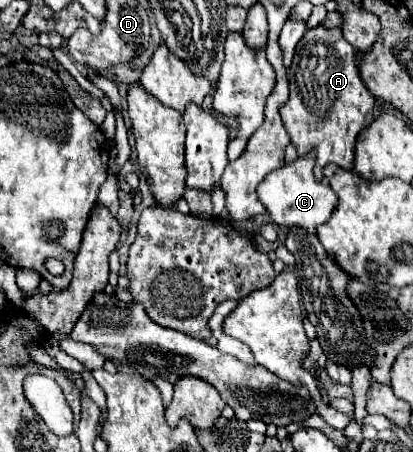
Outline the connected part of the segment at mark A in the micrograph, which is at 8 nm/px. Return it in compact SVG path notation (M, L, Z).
M319 25L307 29L301 43L297 43L289 67L289 99L281 105L281 119L299 155L305 155L311 147L317 149L317 181L323 179L323 167L327 163L337 163L343 169L353 167L355 137L375 117L375 99L359 75L359 61L361 55L343 39L341 29Z

